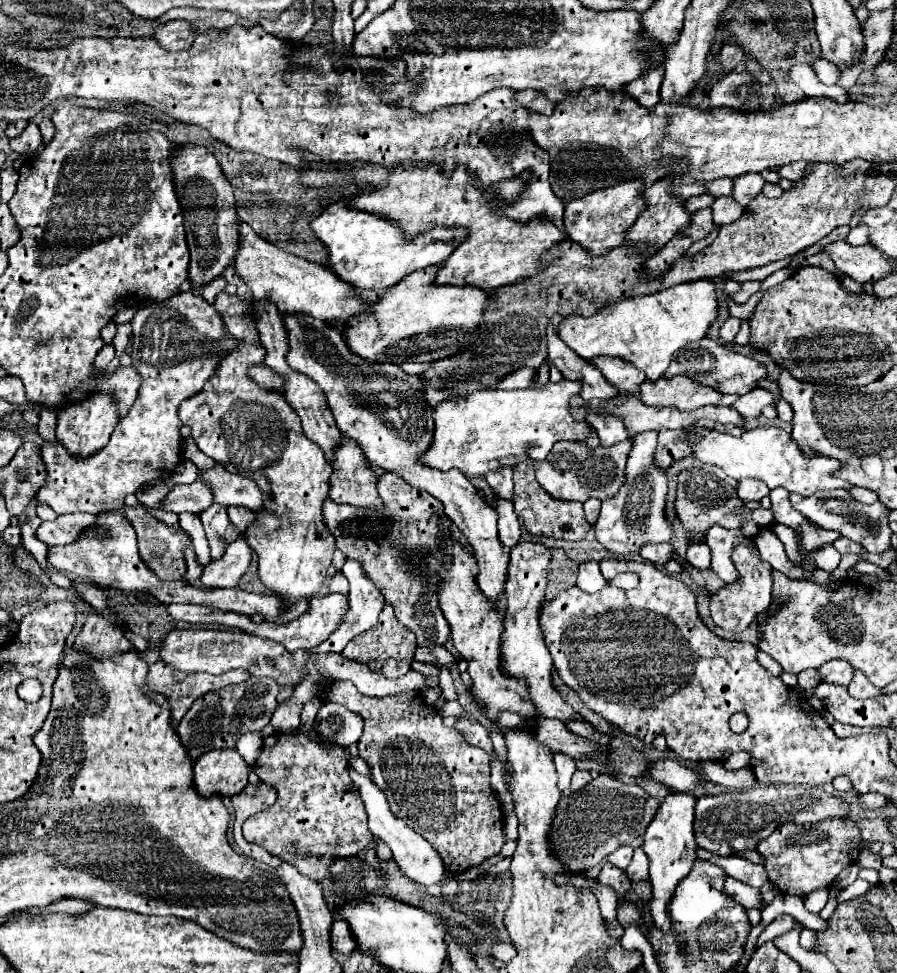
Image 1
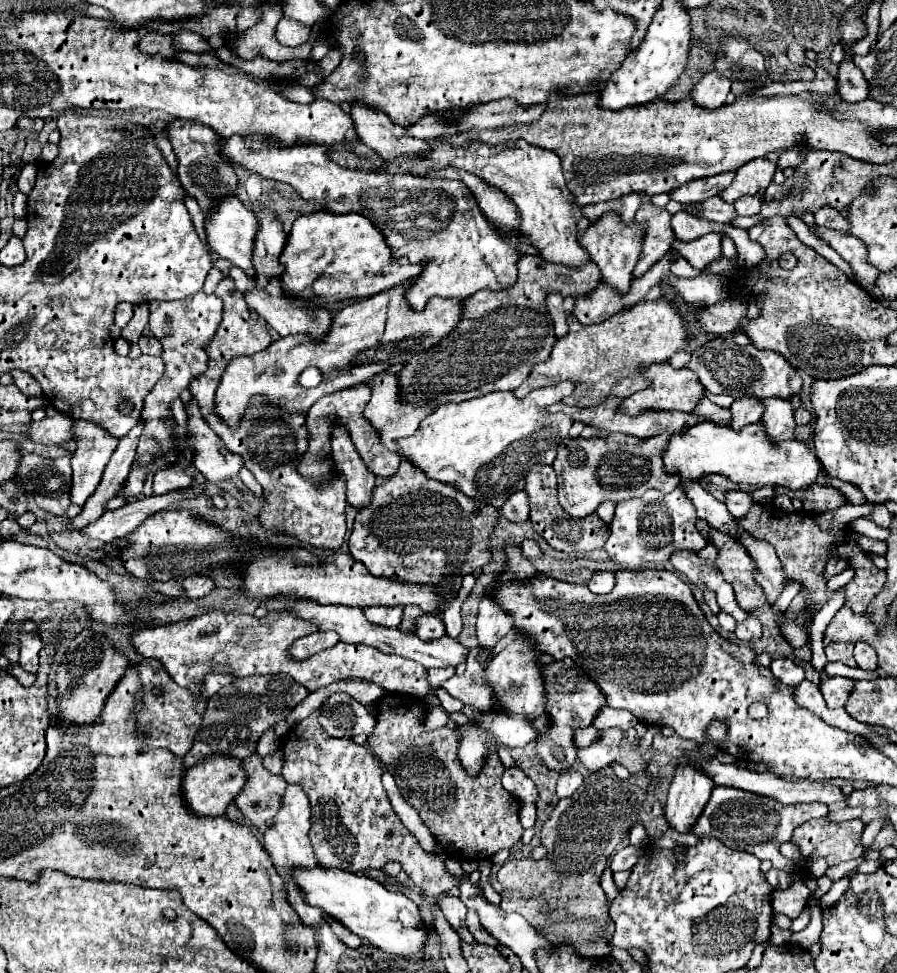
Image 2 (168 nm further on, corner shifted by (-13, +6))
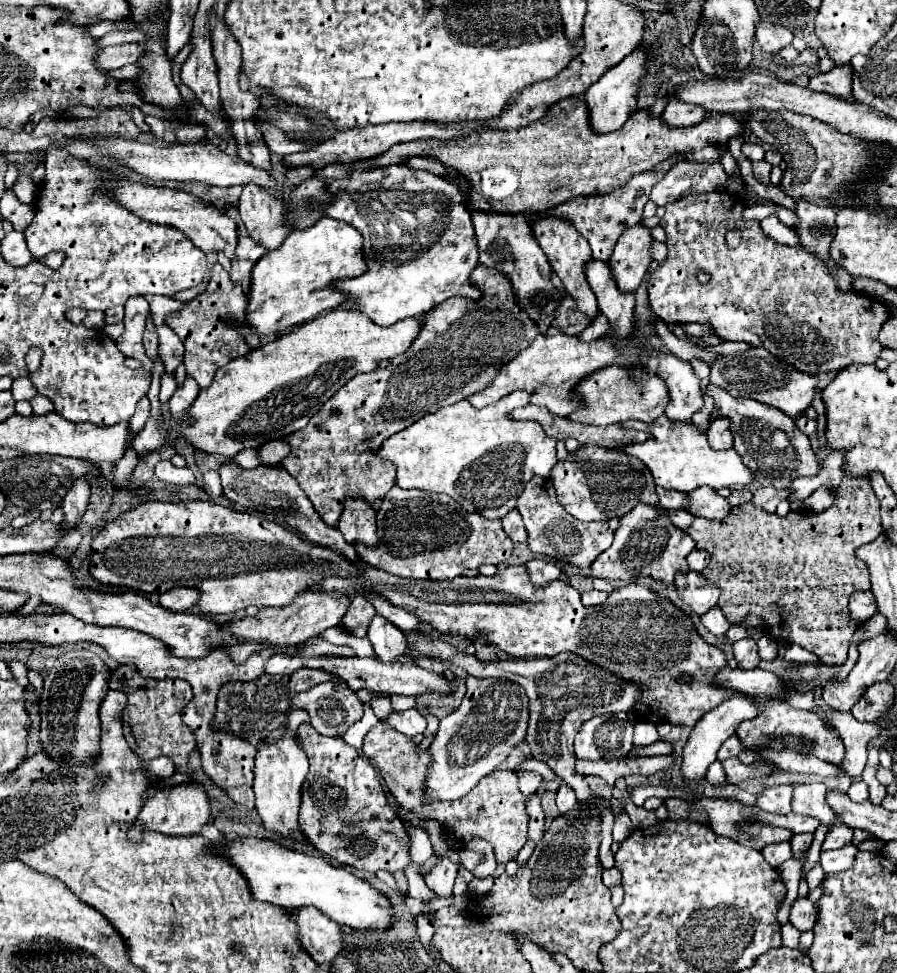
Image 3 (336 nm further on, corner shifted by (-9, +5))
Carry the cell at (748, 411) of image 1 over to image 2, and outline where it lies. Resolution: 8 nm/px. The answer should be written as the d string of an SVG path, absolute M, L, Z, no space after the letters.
M745 397L745 401L735 401L731 405L731 421L729 421L731 429L737 431L745 425L757 423L759 419L761 419L761 401L753 401Z

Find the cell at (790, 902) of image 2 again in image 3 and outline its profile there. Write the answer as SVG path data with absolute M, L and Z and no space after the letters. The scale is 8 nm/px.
M797 896L797 900L791 906L791 912L789 912L789 922L797 930L813 930L815 920L817 920L817 914L815 914L813 902L807 896L805 898Z

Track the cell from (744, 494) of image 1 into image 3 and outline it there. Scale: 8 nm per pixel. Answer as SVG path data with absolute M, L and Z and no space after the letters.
M701 486L697 488L693 494L689 494L691 498L691 514L693 516L703 516L703 518L725 518L729 516L731 504L727 498L723 498L717 490L709 488L709 486Z

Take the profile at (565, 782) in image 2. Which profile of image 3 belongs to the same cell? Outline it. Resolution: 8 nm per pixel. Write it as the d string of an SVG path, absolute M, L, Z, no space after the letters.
M561 784L561 788L557 790L557 806L559 806L559 810L567 812L567 810L571 810L575 806L575 802L577 802L577 798L575 798L573 790L569 790L569 786Z

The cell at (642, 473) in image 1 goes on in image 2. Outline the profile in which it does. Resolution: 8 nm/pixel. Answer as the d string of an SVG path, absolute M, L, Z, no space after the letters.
M679 487L673 493L657 493L653 489L645 497L617 505L605 551L611 561L621 563L627 571L641 571L647 563L665 565L675 551L695 553L707 545L707 539L695 529L695 521L693 505Z

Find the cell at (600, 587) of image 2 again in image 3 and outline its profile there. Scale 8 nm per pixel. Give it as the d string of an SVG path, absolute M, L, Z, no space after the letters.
M589 590L589 592L583 592L581 594L583 596L583 604L585 606L595 606L595 604L601 604L601 602L605 602L607 600L607 592L603 592L603 590Z

